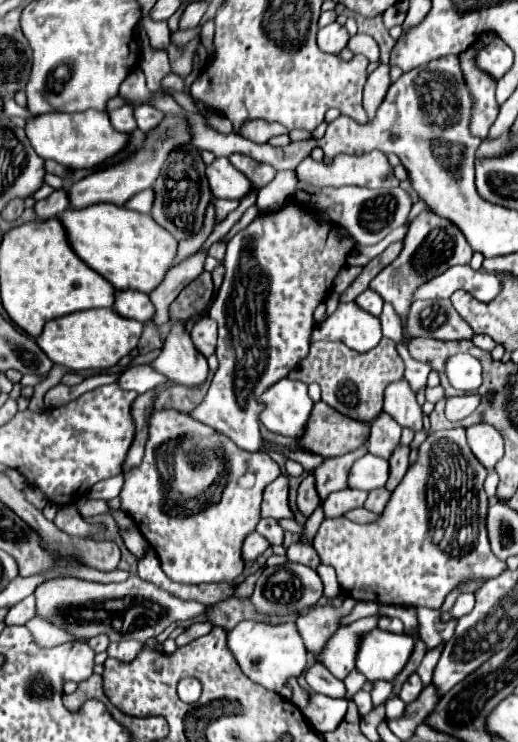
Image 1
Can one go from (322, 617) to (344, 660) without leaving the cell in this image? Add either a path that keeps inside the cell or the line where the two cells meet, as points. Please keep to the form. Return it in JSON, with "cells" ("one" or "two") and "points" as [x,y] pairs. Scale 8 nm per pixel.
{"cells":"two","points":[[314,655],[318,654],[324,648],[324,645],[327,644],[328,639],[332,636],[332,633],[335,633],[336,629],[339,627]]}

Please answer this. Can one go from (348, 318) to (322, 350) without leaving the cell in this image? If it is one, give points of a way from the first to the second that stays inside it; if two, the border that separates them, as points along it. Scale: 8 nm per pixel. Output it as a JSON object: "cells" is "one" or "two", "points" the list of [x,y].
{"cells":"two","points":[[311,343],[319,340],[342,342],[346,347],[358,353],[365,353],[373,349],[383,337]]}

